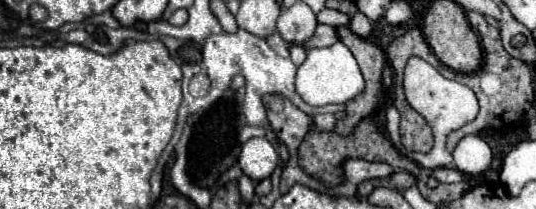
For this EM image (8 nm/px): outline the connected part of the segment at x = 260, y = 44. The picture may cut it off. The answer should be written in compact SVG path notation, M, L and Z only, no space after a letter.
M247 31L239 33L219 33L219 35L209 35L203 41L203 59L201 63L195 65L181 65L182 78L182 102L178 111L178 121L181 124L193 113L205 111L213 101L219 100L230 85L230 81L235 75L245 77L245 115L249 115L247 125L263 125L269 127L267 123L267 109L261 103L261 97L265 93L279 93L287 99L291 99L295 105L310 116L313 111L319 113L343 113L345 105L333 105L333 107L321 107L313 109L309 107L295 89L295 76L297 66L293 65L289 57L289 45L278 33L274 33L266 39L255 37Z

